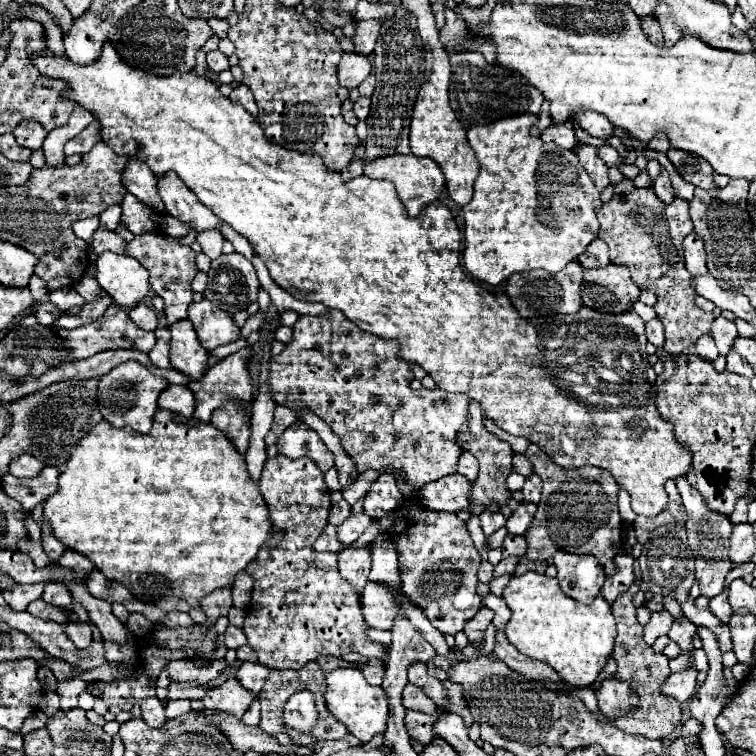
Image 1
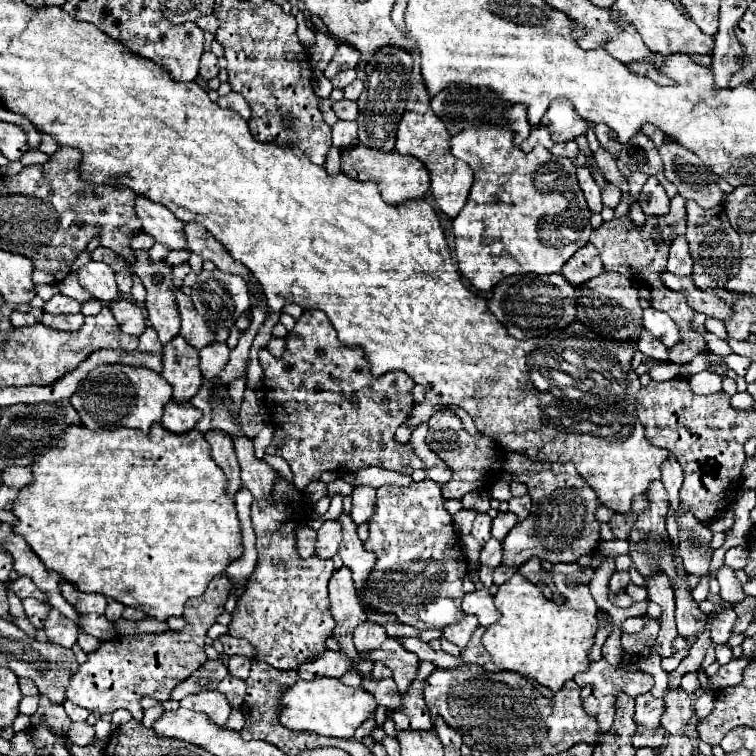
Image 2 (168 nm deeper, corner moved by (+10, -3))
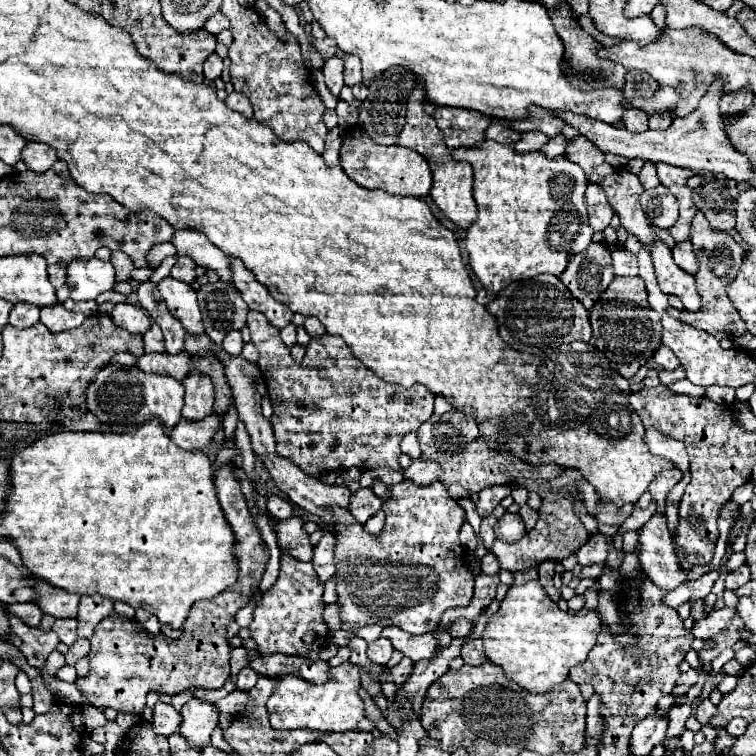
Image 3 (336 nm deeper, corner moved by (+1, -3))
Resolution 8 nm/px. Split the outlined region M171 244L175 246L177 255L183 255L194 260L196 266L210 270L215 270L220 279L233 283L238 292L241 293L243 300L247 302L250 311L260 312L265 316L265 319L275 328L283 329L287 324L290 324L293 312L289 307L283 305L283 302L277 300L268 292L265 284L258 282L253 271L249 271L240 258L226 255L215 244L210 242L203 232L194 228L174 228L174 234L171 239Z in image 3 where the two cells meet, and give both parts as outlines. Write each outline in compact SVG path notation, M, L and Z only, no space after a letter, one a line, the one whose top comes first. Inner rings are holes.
M174 228L174 234L170 242L175 246L177 255L191 258L198 267L215 270L220 279L232 283L228 255L224 254L221 249L216 248L215 244L210 242L207 236L203 235L203 232L199 232L194 228Z
M228 255L228 259L232 283L247 302L250 311L260 312L272 326L278 329L283 329L290 324L293 312L289 307L274 298L265 284L256 280L253 271L249 271L240 258Z

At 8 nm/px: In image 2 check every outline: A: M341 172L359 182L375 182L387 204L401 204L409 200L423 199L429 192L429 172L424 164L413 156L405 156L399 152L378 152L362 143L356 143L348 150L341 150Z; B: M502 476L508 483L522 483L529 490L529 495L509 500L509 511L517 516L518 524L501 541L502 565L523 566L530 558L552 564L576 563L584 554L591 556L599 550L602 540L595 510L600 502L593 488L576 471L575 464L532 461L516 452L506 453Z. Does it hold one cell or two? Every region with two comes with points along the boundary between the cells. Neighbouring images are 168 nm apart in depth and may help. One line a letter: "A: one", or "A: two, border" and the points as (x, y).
A: one
B: two, border (529, 495), (531, 501), (529, 514), (521, 521), (518, 521)

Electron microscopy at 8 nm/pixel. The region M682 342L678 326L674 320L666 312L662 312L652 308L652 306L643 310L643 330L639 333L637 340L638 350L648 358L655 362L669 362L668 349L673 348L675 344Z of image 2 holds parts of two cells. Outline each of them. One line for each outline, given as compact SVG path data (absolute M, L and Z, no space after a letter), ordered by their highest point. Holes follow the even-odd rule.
M652 306L643 310L643 329L664 343L666 349L673 348L675 344L682 342L678 326L670 315Z
M643 329L639 333L639 340L637 340L638 350L648 358L655 362L669 362L668 349L664 343L657 340L657 338Z

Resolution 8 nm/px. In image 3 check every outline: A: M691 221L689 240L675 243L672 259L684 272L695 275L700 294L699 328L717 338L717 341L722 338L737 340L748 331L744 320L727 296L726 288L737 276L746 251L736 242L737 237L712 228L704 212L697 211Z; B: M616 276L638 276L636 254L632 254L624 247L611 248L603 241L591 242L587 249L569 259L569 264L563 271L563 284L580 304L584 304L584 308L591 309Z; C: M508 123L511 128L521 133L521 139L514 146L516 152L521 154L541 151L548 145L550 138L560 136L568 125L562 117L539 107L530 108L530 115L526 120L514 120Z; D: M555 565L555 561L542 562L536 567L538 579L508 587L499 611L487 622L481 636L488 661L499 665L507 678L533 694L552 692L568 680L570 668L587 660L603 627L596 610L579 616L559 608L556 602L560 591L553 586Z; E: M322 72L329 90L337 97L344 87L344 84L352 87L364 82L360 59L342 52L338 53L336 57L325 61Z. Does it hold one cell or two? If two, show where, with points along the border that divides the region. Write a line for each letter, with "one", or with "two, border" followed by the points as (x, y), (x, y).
A: two, border (689, 240), (699, 264), (695, 274)
B: two, border (612, 248), (610, 251), (611, 265), (616, 275)
C: two, border (521, 133), (536, 129), (542, 131), (549, 138)
D: two, border (538, 578), (542, 588), (555, 602)
E: two, border (337, 56), (343, 61), (344, 83)

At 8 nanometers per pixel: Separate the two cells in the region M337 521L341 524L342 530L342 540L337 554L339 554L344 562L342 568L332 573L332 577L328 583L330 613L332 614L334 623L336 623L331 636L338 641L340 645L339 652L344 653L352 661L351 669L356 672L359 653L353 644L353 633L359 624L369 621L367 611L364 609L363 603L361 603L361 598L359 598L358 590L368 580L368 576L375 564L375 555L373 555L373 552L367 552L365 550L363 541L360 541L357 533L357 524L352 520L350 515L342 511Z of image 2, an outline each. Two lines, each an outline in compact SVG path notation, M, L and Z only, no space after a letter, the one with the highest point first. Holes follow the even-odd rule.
M342 511L337 521L341 524L342 530L342 540L337 554L344 561L343 566L351 570L355 588L360 590L375 564L375 555L365 550L357 533L357 524L350 515Z
M343 566L332 573L328 593L330 613L336 623L331 636L338 641L339 652L352 661L351 669L356 672L359 653L353 644L353 633L359 624L369 621L369 618L349 568Z

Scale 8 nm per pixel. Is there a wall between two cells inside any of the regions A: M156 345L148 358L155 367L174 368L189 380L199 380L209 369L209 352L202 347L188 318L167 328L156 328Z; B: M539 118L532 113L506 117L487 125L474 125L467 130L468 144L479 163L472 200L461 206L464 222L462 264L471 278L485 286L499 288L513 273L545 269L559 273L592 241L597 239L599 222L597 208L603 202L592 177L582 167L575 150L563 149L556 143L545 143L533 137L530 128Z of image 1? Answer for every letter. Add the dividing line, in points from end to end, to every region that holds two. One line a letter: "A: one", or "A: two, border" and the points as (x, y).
A: two, border (167, 327), (170, 333), (168, 343), (169, 363), (171, 366)
B: one

